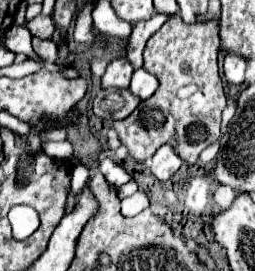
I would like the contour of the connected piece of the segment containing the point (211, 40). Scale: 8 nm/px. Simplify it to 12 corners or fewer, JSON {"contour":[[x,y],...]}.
{"contour":[[172,16],[144,68],[160,88],[114,128],[144,162],[220,138],[218,22]]}

